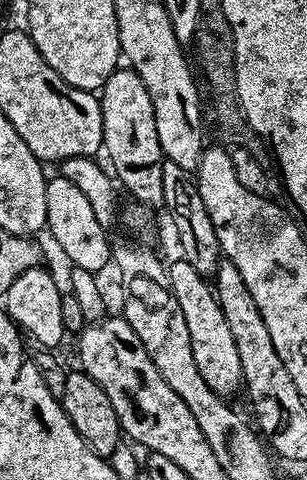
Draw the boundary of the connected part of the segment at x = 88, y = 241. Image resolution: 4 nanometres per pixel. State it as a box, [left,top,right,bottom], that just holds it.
[46,175,110,274]

